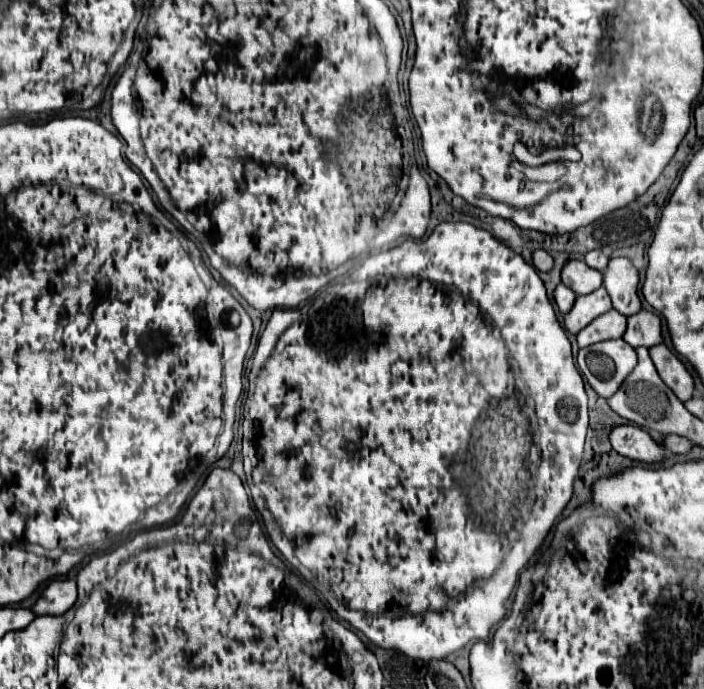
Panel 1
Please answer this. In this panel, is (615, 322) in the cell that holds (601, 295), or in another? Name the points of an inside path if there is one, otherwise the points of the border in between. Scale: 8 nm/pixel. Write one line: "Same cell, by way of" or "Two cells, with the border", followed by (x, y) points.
Two cells, with the border (576, 336), (581, 329), (589, 326), (593, 319), (600, 317), (612, 308)

